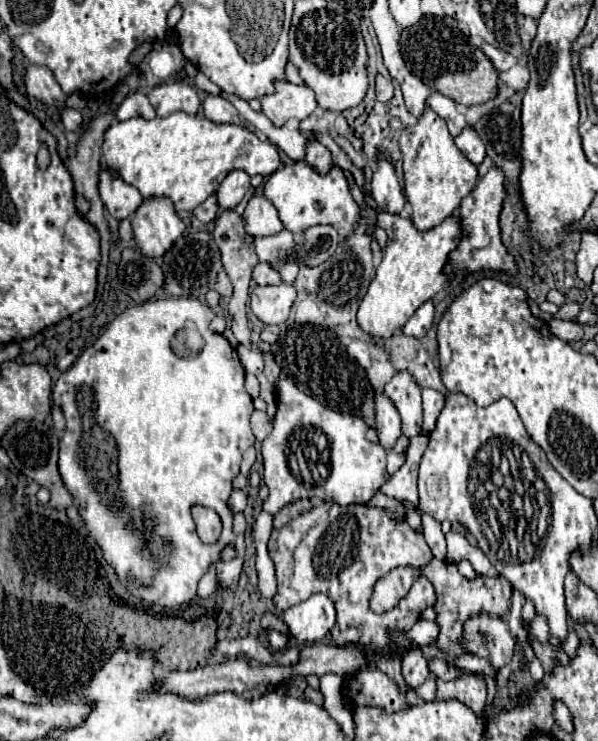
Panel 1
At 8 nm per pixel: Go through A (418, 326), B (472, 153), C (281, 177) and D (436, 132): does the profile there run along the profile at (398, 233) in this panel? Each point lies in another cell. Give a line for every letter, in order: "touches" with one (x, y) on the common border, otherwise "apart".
A: touches (414, 312)
B: apart
C: touches (338, 166)
D: touches (432, 226)

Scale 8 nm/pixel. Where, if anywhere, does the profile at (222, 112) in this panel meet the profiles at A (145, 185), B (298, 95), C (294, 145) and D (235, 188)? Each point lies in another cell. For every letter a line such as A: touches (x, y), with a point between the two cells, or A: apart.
A: touches (219, 122)
B: apart
C: touches (234, 106)
D: apart

